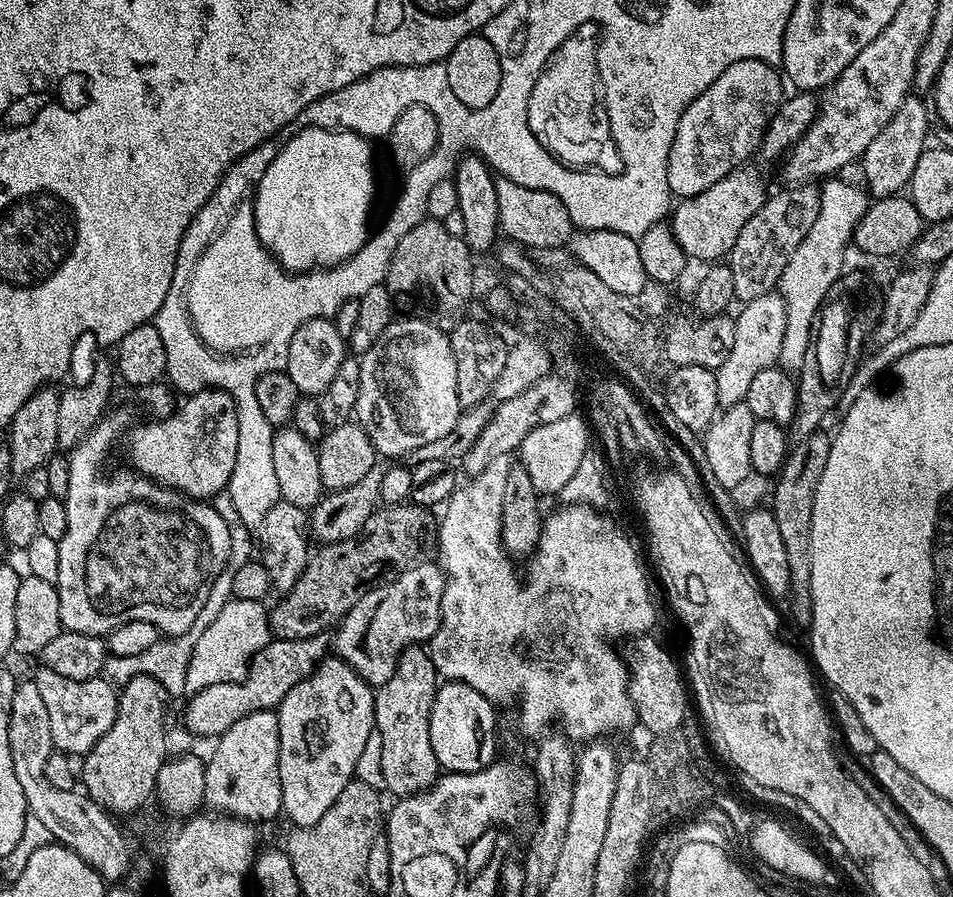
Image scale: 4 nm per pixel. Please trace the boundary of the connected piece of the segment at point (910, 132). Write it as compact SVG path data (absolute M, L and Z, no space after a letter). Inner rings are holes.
M916 94L909 95L902 102L898 114L882 126L882 134L866 146L864 155L859 161L858 168L864 171L864 180L868 183L867 191L873 197L895 196L903 193L911 185L914 166L918 166L918 158L924 152L928 136L928 116L930 120L930 108L923 104L921 97Z

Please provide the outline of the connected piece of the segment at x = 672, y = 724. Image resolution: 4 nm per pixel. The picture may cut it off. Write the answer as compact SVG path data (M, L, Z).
M651 636L635 637L629 644L626 662L629 666L628 693L636 708L637 721L651 735L660 735L679 729L687 719L686 708L690 696L680 665L673 656Z

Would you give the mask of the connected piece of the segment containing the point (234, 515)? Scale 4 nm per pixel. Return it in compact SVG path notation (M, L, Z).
M228 489L218 491L212 496L210 501L212 508L221 516L222 522L226 525L226 530L229 533L230 549L227 554L226 562L223 564L222 570L216 576L214 582L211 584L210 594L207 595L206 603L198 610L198 615L194 618L194 623L186 630L185 633L172 636L163 637L154 646L150 646L148 650L136 654L133 657L122 658L120 656L107 657L104 661L103 673L112 678L116 672L116 666L120 666L118 674L119 681L129 680L132 677L150 676L156 681L160 682L163 689L169 694L169 697L176 698L176 696L183 697L187 693L186 671L189 669L190 657L193 653L195 643L202 638L203 631L207 629L218 618L219 611L226 606L226 602L232 599L232 590L234 586L234 574L239 571L239 567L244 566L254 554L254 538L251 529L247 528L242 518L238 515L238 510L234 507L234 502L231 501L230 492Z

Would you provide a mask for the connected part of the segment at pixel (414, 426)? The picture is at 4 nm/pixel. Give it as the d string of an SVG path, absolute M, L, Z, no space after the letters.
M396 318L382 330L382 338L360 357L358 402L355 423L361 424L381 457L404 458L416 449L435 442L456 429L462 411L458 398L458 366L454 366L454 350L449 333L430 322L415 318Z

